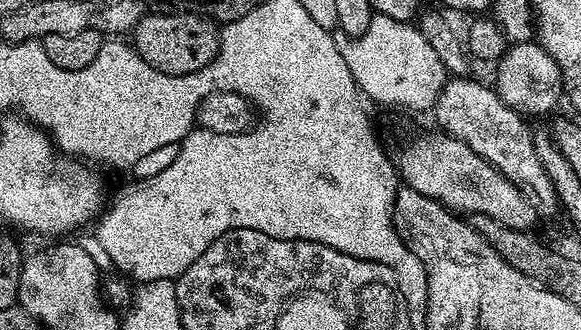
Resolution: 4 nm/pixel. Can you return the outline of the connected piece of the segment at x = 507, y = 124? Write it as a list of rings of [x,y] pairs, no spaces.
[[[469,76],[448,79],[438,94],[433,115],[444,133],[468,144],[478,155],[489,160],[495,168],[522,191],[536,208],[538,215],[551,216],[559,210],[556,190],[548,173],[537,157],[534,131],[527,126],[526,117],[509,108],[490,85],[483,85]]]

